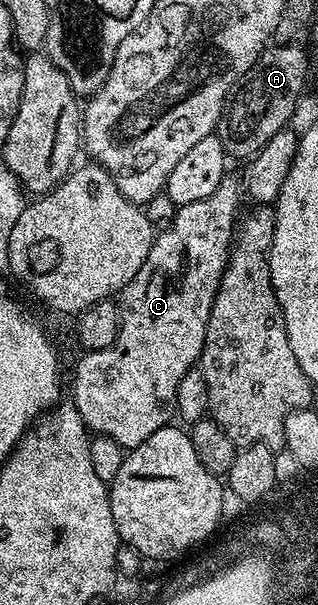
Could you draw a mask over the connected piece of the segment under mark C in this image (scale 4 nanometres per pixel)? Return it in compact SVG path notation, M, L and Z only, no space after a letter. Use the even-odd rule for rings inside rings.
M226 178L221 181L220 186L215 190L215 194L207 194L207 198L199 198L199 202L191 202L190 204L180 205L174 211L173 218L167 224L166 232L154 239L150 252L147 254L146 261L143 262L142 268L138 270L134 278L119 293L119 311L121 314L121 325L119 326L119 334L117 340L109 348L104 348L98 352L86 351L85 357L77 364L77 369L73 372L73 396L71 402L79 410L79 414L83 418L85 427L90 433L97 436L106 436L111 438L115 443L121 445L122 449L128 450L138 448L143 442L147 442L147 438L151 438L151 434L155 434L155 430L166 427L170 423L169 419L174 419L175 409L177 406L177 387L179 386L179 378L183 378L183 374L187 374L190 368L194 367L201 359L201 351L203 350L203 342L207 334L207 318L211 314L211 306L215 302L215 294L219 290L219 282L225 273L225 267L229 261L229 250L233 243L235 235L235 225L238 223L239 215L237 211L241 208L241 188L232 178Z

